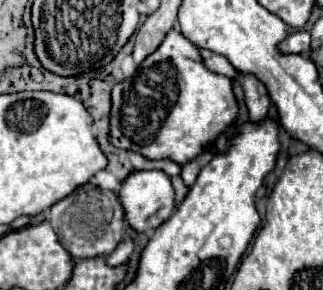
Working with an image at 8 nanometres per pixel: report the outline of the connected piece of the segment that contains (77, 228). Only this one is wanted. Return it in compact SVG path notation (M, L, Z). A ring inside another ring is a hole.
M83 184L73 194L59 200L51 208L51 226L59 236L63 248L75 260L109 256L123 240L123 232L125 232L123 208L117 194L111 190L101 190L93 184Z

